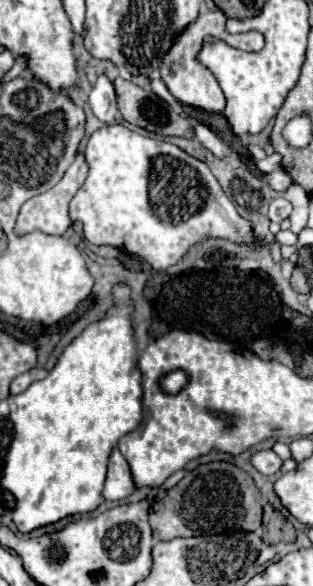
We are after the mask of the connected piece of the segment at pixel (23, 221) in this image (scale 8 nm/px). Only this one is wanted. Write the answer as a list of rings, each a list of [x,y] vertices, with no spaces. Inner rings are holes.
[[[78,153],[74,163],[70,165],[70,169],[64,173],[64,177],[60,179],[58,185],[54,185],[52,189],[48,189],[46,193],[42,195],[36,195],[32,199],[28,199],[22,209],[20,209],[20,215],[18,215],[18,221],[16,221],[16,233],[18,235],[24,235],[24,233],[30,233],[30,231],[44,231],[48,235],[64,235],[70,227],[72,227],[72,221],[70,221],[70,215],[68,215],[68,203],[70,199],[74,197],[74,193],[84,185],[84,179],[88,175],[88,163],[84,159],[84,153]]]

